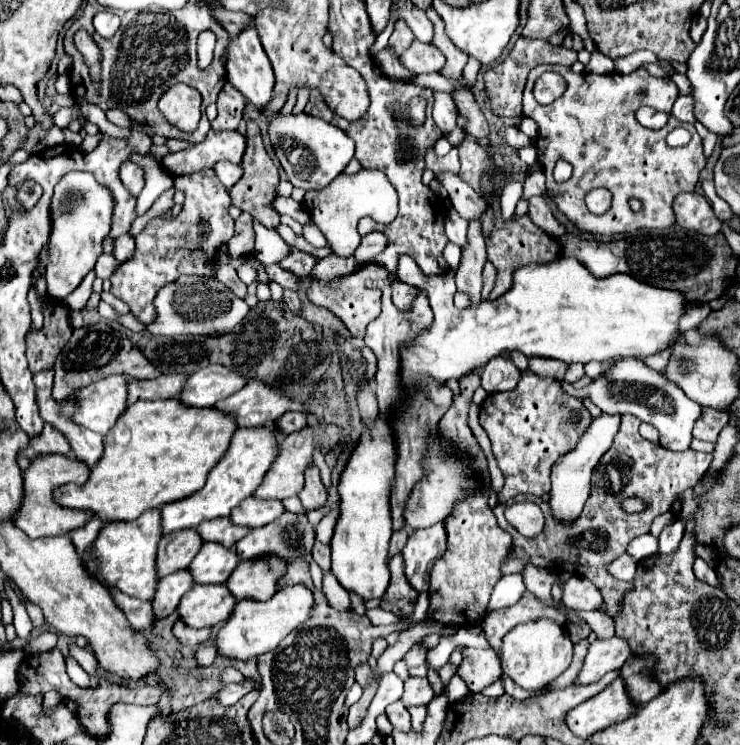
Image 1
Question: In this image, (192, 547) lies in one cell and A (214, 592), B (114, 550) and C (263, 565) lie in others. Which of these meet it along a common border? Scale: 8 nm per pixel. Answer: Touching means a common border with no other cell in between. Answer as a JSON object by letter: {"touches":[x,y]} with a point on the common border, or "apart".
{"A":"apart","B":{"touches":[156,557]},"C":"apart"}

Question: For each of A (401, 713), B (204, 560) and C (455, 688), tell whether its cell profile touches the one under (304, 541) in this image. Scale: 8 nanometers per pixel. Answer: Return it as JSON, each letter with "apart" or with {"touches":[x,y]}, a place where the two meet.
{"A":"apart","B":{"touches":[237,554]},"C":"apart"}

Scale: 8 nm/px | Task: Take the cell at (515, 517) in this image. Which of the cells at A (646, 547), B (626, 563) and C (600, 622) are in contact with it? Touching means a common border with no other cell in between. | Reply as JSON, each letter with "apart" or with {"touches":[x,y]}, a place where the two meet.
{"A":{"touches":[635,537]},"B":{"touches":[613,575]},"C":{"touches":[605,613]}}

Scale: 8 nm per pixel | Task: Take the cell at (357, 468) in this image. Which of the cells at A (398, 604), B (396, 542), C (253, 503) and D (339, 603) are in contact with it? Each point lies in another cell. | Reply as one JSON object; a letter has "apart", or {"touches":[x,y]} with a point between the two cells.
{"A":{"touches":[389,578]},"B":{"touches":[389,542]},"C":"apart","D":{"touches":[339,582]}}

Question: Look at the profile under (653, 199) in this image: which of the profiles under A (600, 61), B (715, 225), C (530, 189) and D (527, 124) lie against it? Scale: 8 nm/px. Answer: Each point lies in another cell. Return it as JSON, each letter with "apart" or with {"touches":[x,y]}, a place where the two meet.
{"A":{"touches":[598,73]},"B":{"touches":[673,202]},"C":{"touches":[545,180]},"D":{"touches":[535,123]}}

